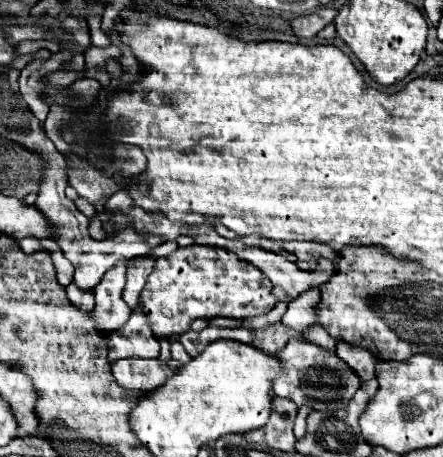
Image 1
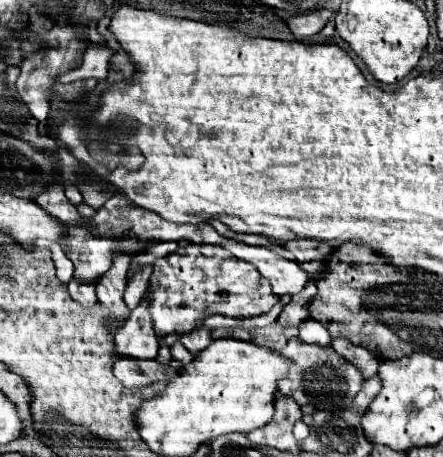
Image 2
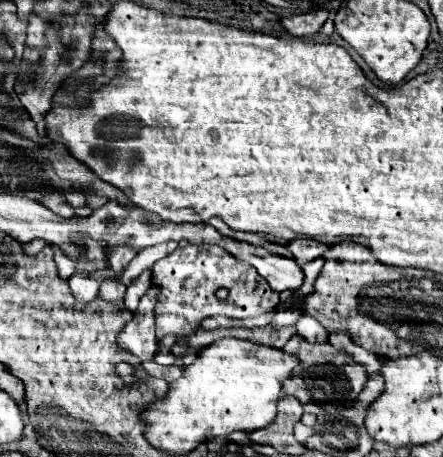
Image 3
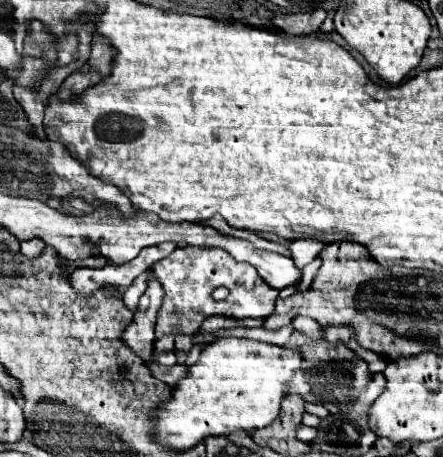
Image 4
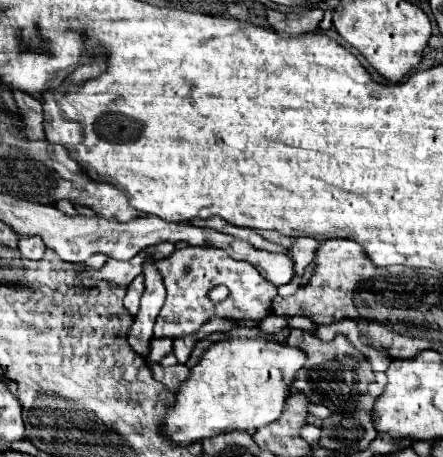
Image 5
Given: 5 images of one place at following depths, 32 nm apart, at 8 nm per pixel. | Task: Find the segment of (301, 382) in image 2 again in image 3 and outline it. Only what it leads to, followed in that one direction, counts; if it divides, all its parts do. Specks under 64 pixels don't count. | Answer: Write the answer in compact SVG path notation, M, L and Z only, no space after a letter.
M298 334L292 336L286 346L282 348L286 354L296 356L298 366L292 370L290 378L282 382L282 390L288 396L298 398L302 404L318 404L322 408L326 406L350 406L356 396L362 392L368 376L364 376L364 368L360 368L360 364L350 362L348 364L348 356L344 356L342 352L336 352L330 344L310 344L306 340L302 340Z

